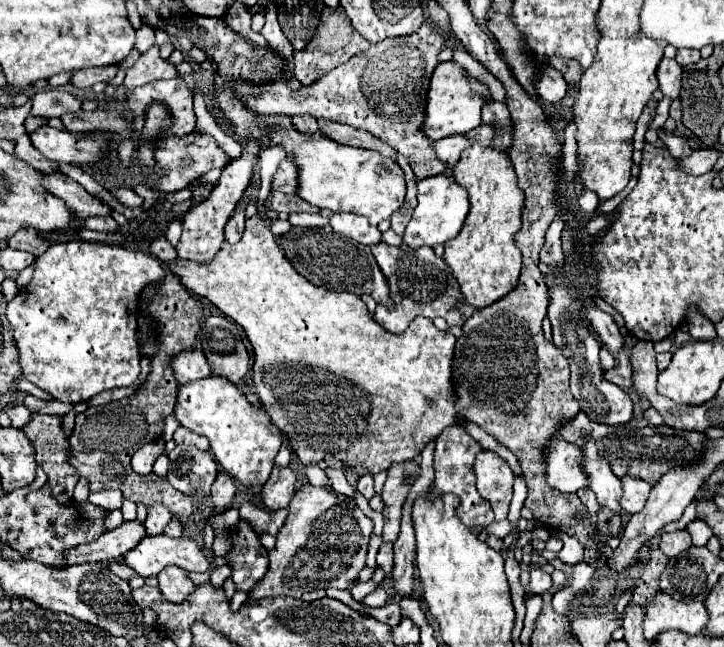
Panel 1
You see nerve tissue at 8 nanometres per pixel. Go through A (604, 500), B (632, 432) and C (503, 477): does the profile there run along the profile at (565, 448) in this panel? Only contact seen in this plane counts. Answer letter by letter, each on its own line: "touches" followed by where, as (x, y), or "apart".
A: touches (583, 467)
B: touches (569, 441)
C: apart

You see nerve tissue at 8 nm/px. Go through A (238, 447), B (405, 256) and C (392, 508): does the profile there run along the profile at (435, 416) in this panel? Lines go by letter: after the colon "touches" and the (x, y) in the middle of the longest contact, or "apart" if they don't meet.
A: touches (273, 421)
B: touches (404, 329)
C: touches (401, 461)

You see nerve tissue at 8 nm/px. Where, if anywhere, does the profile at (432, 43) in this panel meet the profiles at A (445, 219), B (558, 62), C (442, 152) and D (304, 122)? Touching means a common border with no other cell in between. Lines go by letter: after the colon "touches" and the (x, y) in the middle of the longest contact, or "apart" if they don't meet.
A: touches (429, 176)
B: apart
C: touches (436, 156)
D: touches (305, 113)

